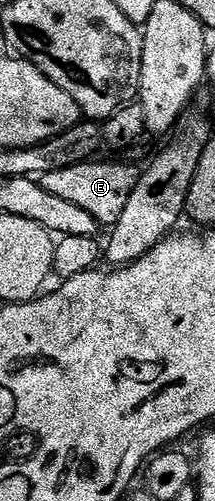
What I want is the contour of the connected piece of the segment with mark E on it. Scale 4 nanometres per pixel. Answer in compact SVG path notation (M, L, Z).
M98 162L81 163L68 169L44 173L40 177L40 182L44 189L48 189L48 193L53 193L55 197L92 213L99 225L110 229L116 221L120 221L120 213L124 213L124 205L128 205L128 197L132 197L132 189L136 189L140 171L130 163Z

